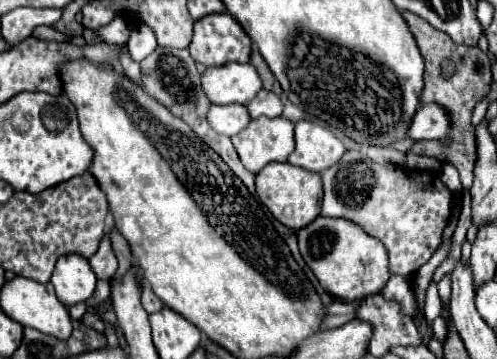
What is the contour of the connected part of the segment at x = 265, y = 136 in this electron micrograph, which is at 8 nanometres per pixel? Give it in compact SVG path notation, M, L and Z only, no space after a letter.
M285 117L253 119L231 139L241 163L251 173L259 173L271 161L287 161L295 149L293 123Z

